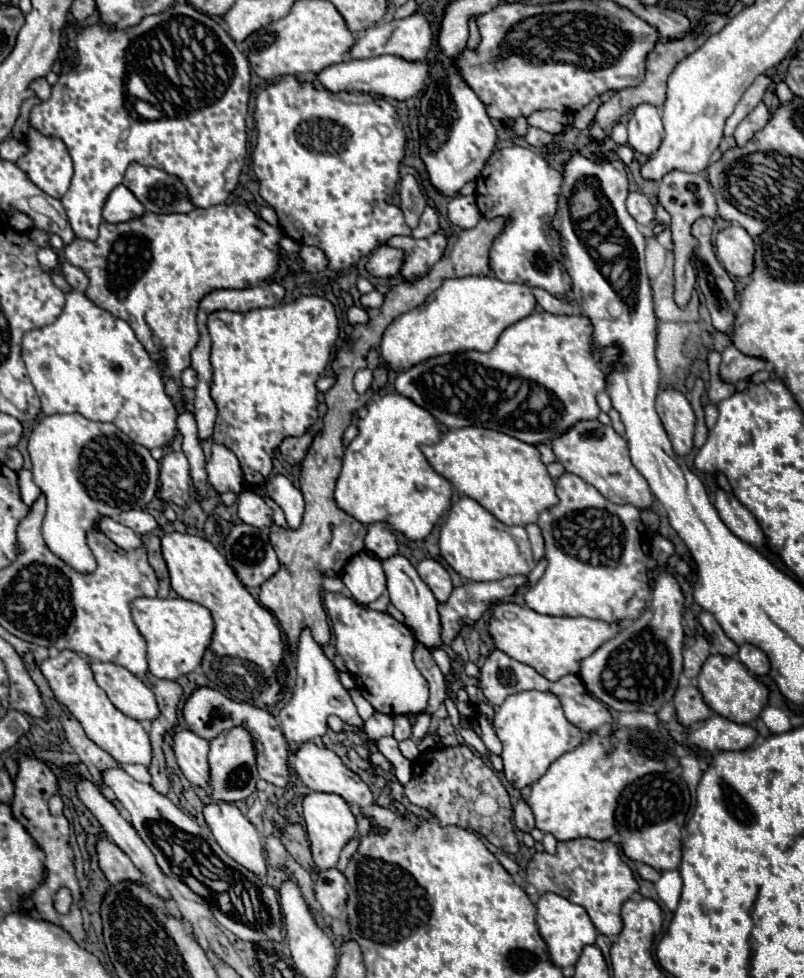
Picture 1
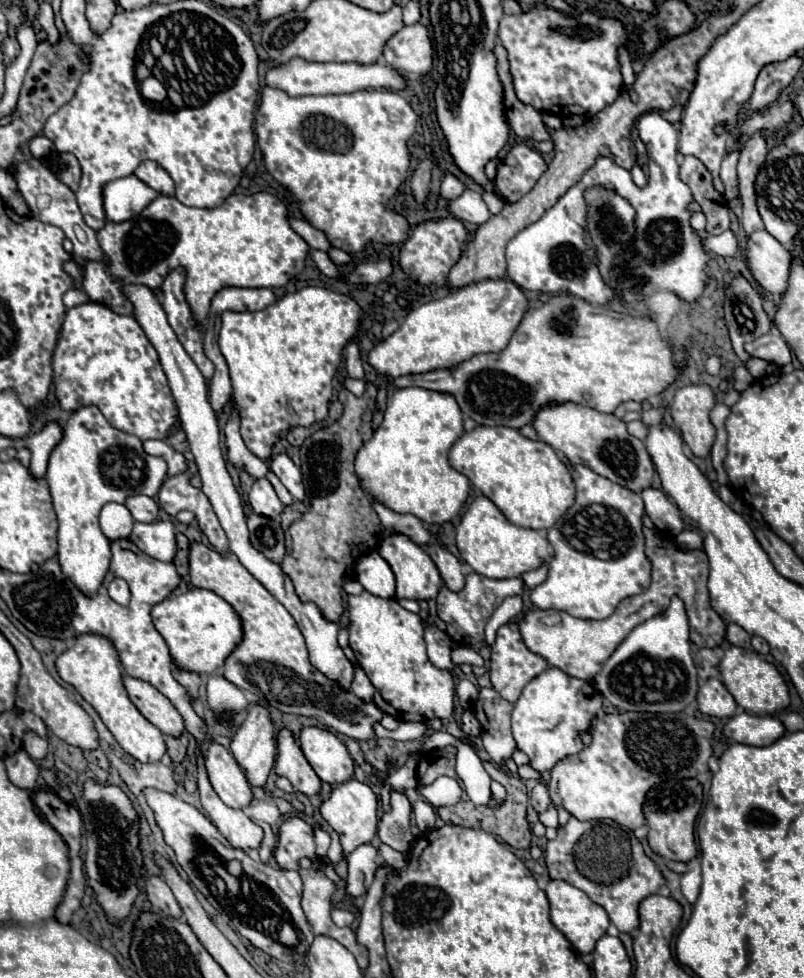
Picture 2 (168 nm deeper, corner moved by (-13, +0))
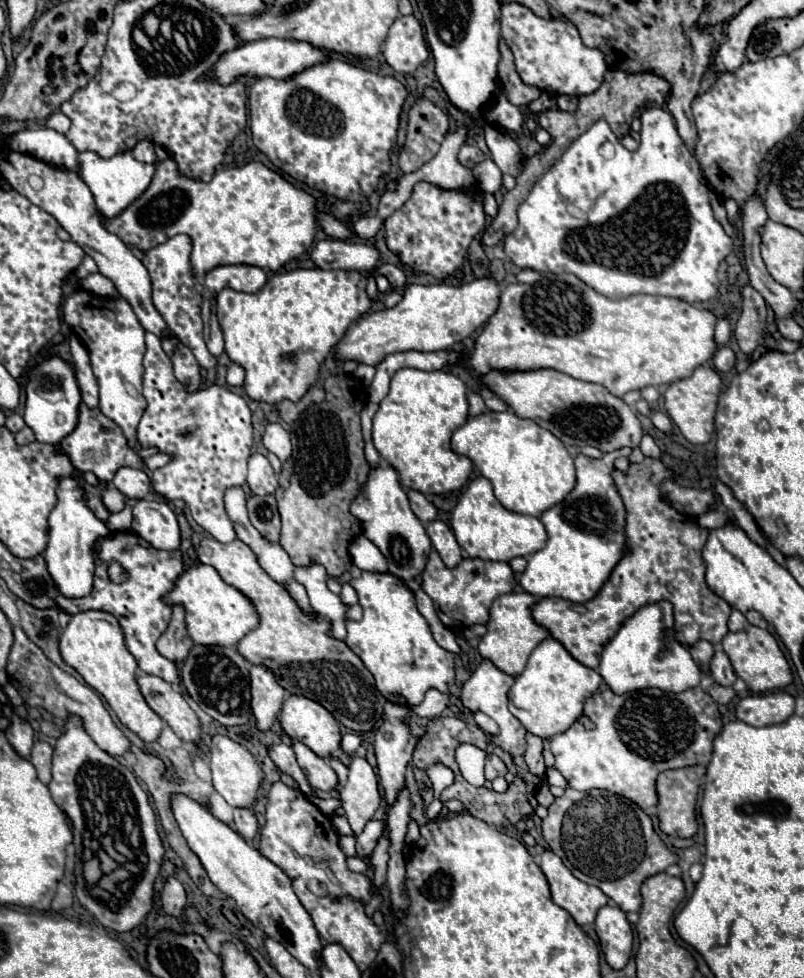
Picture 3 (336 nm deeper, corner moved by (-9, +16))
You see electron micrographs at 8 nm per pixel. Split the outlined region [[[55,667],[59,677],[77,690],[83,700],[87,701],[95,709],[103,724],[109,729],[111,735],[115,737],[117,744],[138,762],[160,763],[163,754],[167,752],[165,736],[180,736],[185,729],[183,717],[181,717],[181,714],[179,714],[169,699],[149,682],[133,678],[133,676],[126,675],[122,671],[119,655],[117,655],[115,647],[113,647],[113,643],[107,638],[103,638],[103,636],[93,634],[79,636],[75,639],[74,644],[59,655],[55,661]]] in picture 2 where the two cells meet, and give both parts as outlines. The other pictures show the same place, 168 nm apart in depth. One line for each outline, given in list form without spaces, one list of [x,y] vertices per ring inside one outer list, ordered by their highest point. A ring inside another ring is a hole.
[[[83,634],[75,639],[74,644],[59,655],[55,661],[57,673],[61,679],[70,684],[77,693],[95,709],[103,724],[115,737],[117,744],[142,763],[160,763],[163,754],[167,752],[165,735],[129,700],[125,691],[123,675],[120,667],[119,655],[113,643],[103,636]]]
[[[126,674],[123,675],[123,684],[129,700],[144,718],[157,726],[165,736],[180,736],[185,729],[183,717],[157,688]]]

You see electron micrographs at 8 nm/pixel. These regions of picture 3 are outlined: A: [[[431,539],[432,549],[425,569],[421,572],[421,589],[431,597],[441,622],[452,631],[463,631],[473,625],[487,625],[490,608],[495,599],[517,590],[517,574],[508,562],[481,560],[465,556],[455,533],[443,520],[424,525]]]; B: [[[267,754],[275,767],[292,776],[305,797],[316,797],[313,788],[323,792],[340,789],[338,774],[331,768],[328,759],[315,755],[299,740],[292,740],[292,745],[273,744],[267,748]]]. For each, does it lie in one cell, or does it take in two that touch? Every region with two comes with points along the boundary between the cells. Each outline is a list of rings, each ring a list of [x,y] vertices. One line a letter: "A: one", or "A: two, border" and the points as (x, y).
A: two, border (432, 549), (448, 567), (453, 567), (465, 556)
B: two, border (292, 745), (296, 762), (307, 781), (313, 787)

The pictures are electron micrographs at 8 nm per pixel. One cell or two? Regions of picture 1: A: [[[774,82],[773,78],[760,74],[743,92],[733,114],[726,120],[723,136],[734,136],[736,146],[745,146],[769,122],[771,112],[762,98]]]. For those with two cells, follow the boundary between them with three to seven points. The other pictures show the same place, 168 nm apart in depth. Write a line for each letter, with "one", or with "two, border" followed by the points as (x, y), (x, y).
A: two, border (762, 102), (735, 127), (733, 135)

